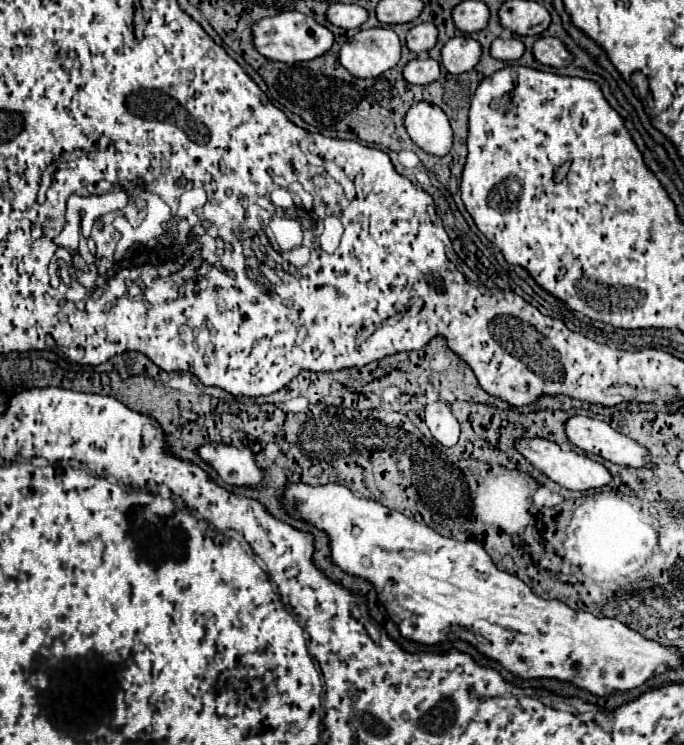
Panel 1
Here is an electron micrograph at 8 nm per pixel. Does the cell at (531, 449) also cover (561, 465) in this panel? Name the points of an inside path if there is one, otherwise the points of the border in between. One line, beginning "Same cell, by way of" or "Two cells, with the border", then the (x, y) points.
Same cell, by way of (544, 458)

